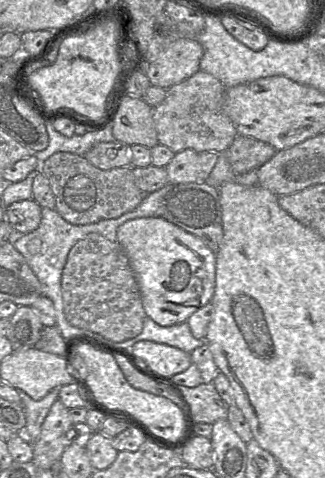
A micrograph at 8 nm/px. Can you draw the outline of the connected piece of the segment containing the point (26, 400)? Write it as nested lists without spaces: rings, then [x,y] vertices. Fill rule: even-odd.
[[[59,388],[52,389],[41,400],[33,400],[25,392],[18,390],[26,416],[26,425],[23,435],[32,445],[39,438],[43,422],[48,415],[53,403],[59,398]]]

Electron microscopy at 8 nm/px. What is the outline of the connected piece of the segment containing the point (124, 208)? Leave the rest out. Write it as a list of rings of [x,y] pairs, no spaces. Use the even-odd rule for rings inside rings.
[[[56,152],[41,163],[42,173],[49,180],[55,197],[55,210],[73,225],[87,225],[106,219],[115,219],[133,211],[146,194],[136,185],[132,167],[101,170],[83,156]]]

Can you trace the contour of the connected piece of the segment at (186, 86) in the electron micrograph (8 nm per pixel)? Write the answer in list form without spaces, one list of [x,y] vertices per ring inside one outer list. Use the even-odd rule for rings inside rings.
[[[201,70],[167,89],[165,99],[152,107],[159,144],[175,154],[185,149],[225,152],[238,135],[234,124],[223,111],[225,89],[220,80]]]

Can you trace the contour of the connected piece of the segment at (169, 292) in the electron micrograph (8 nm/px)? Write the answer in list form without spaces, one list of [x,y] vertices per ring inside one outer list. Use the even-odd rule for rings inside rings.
[[[146,217],[128,220],[121,226],[119,226],[117,229],[116,242],[121,246],[122,250],[126,254],[131,269],[134,272],[146,316],[151,318],[158,325],[167,327],[186,322],[188,318],[199,308],[211,302],[215,289],[216,254],[212,250],[210,250],[209,247],[199,237],[183,230],[182,228],[174,225],[171,222],[168,222],[161,217]]]

